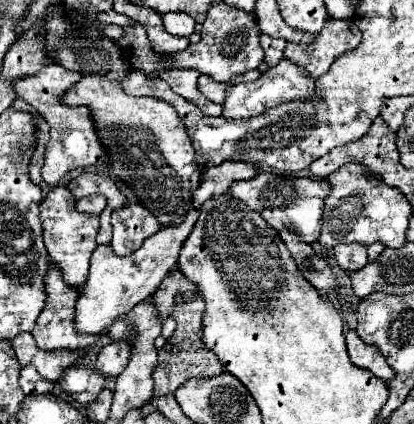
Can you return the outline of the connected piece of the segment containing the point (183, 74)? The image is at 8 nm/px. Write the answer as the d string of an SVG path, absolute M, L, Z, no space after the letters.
M167 69L167 71L161 73L161 79L165 79L169 83L169 87L177 95L181 95L187 101L195 103L205 115L213 115L213 117L223 115L223 107L221 105L211 103L207 97L203 97L199 93L199 89L197 89L197 77L199 77L199 73L193 71L193 69Z

